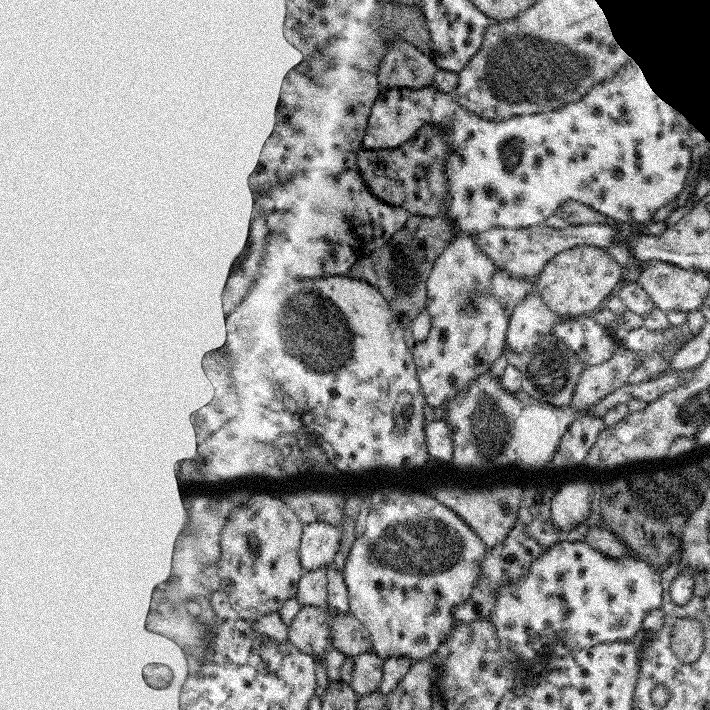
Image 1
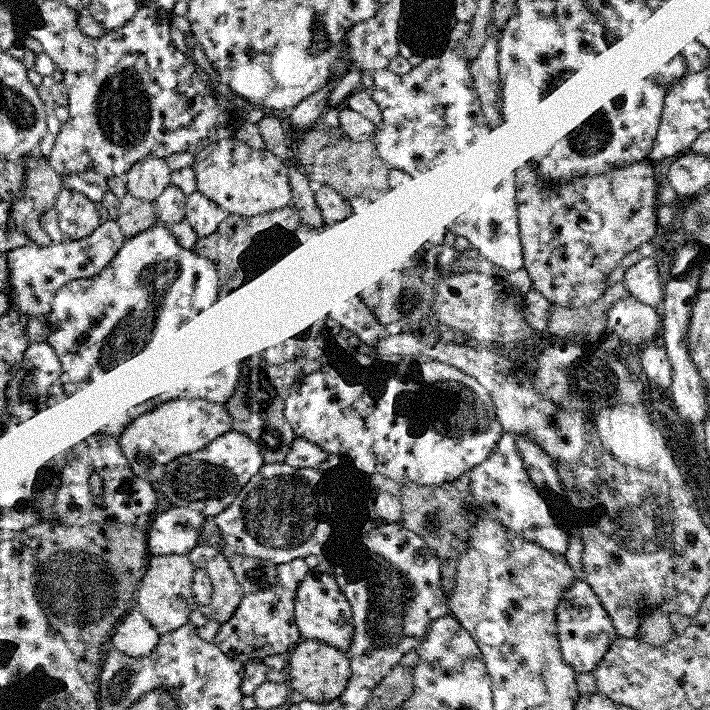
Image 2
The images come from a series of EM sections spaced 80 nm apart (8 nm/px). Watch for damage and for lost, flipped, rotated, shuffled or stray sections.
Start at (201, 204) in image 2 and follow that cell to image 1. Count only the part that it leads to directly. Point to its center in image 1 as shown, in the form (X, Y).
(318, 547)

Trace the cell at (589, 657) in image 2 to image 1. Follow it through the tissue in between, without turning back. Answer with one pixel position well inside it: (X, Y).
(620, 147)

